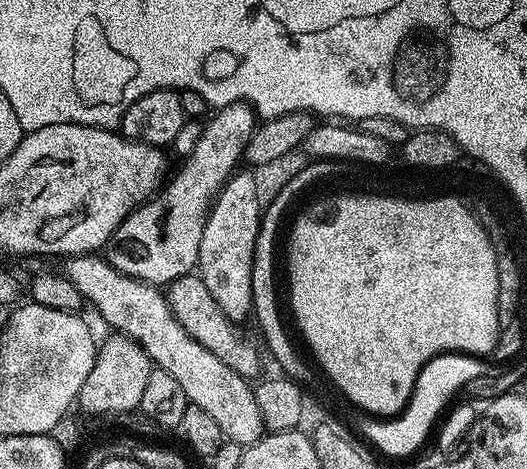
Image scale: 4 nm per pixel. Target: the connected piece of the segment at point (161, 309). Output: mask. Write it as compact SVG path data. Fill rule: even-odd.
M78 254L69 257L65 262L68 263L62 270L63 277L67 278L74 288L78 288L78 292L84 295L89 303L93 302L96 305L97 312L116 329L114 331L117 335L131 338L138 343L148 354L153 367L170 372L170 376L174 376L174 380L178 380L178 384L182 384L182 392L186 392L189 403L206 416L212 417L214 424L218 424L221 435L227 441L236 442L241 448L247 448L253 446L259 438L264 437L266 431L258 412L255 389L241 374L226 368L226 364L222 364L222 360L218 360L218 356L214 356L214 352L202 348L202 344L195 342L185 332L182 324L178 324L174 312L169 308L167 297L157 287L138 279L128 278L122 272L114 269L109 264L107 257L104 256Z

